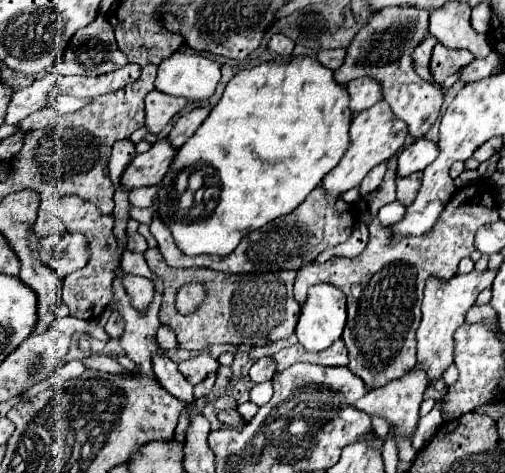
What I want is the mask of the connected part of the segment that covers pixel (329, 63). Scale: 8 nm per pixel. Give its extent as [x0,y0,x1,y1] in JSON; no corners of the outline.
[318,48,344,70]

